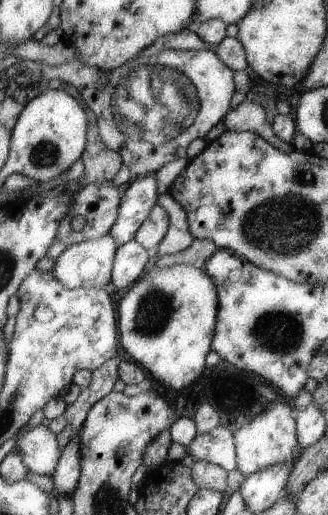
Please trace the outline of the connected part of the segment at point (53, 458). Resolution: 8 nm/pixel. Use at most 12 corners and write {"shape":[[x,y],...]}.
{"shape":[[44,425],[17,434],[29,471],[50,477],[62,456]]}

